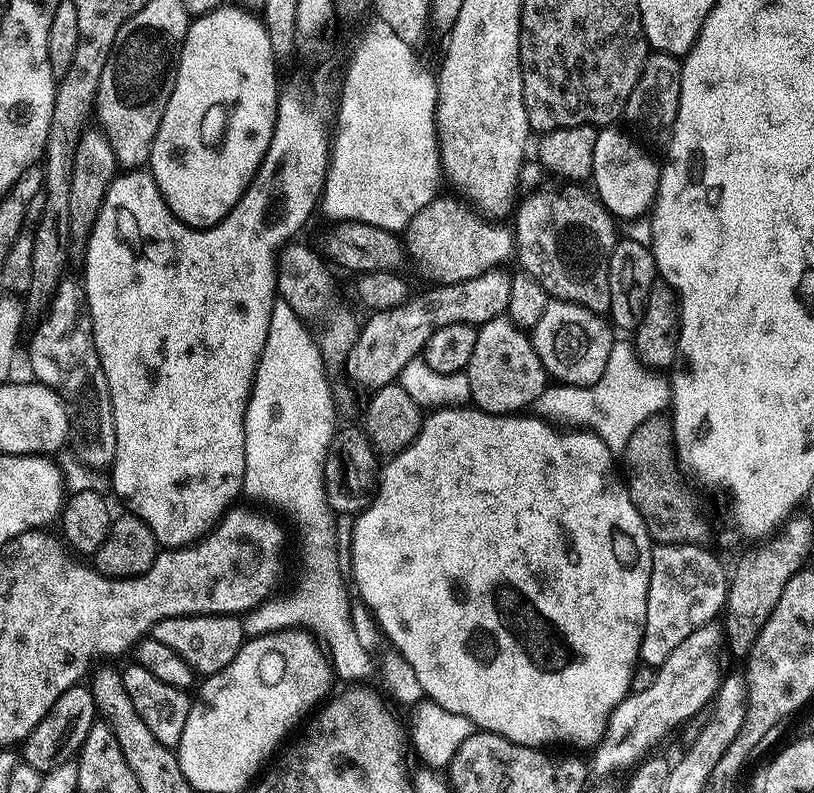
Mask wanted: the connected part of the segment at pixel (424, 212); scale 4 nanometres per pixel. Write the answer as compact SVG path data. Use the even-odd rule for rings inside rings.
M431 200L426 206L422 206L422 210L418 210L418 214L414 214L403 233L405 236L402 236L407 255L412 255L413 262L432 279L429 281L436 284L457 284L463 280L478 278L478 274L505 265L505 261L511 261L514 256L514 232L509 225L507 228L504 222L493 222L474 211L467 203L456 200Z

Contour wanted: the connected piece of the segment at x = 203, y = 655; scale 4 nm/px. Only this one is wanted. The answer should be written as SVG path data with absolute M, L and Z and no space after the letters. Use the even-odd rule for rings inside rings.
M236 614L171 616L159 620L152 627L150 636L151 639L162 642L162 646L170 646L170 650L185 660L196 674L211 674L222 670L235 658L246 639L241 617Z

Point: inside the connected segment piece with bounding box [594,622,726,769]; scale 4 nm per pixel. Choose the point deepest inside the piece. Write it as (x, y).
(687, 682)

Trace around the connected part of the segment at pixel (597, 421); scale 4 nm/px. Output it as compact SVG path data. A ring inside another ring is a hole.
M617 339L610 350L606 370L602 370L602 378L598 378L598 382L585 388L562 383L549 386L541 396L536 397L534 408L549 422L559 422L576 430L593 432L598 438L602 438L602 442L606 442L613 454L620 454L630 442L637 426L646 422L650 416L663 413L669 407L671 398L669 377L645 364L629 341L627 344L626 341Z

